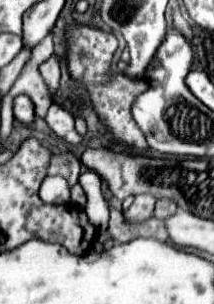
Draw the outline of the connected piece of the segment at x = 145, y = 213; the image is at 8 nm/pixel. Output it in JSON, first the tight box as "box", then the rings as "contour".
{"box":[124,195,156,221],"contour":[[[136,195],[134,197],[134,203],[124,213],[124,217],[128,221],[144,221],[144,219],[150,219],[152,217],[152,211],[154,211],[154,203],[156,203],[156,197],[152,197],[152,195]]]}

